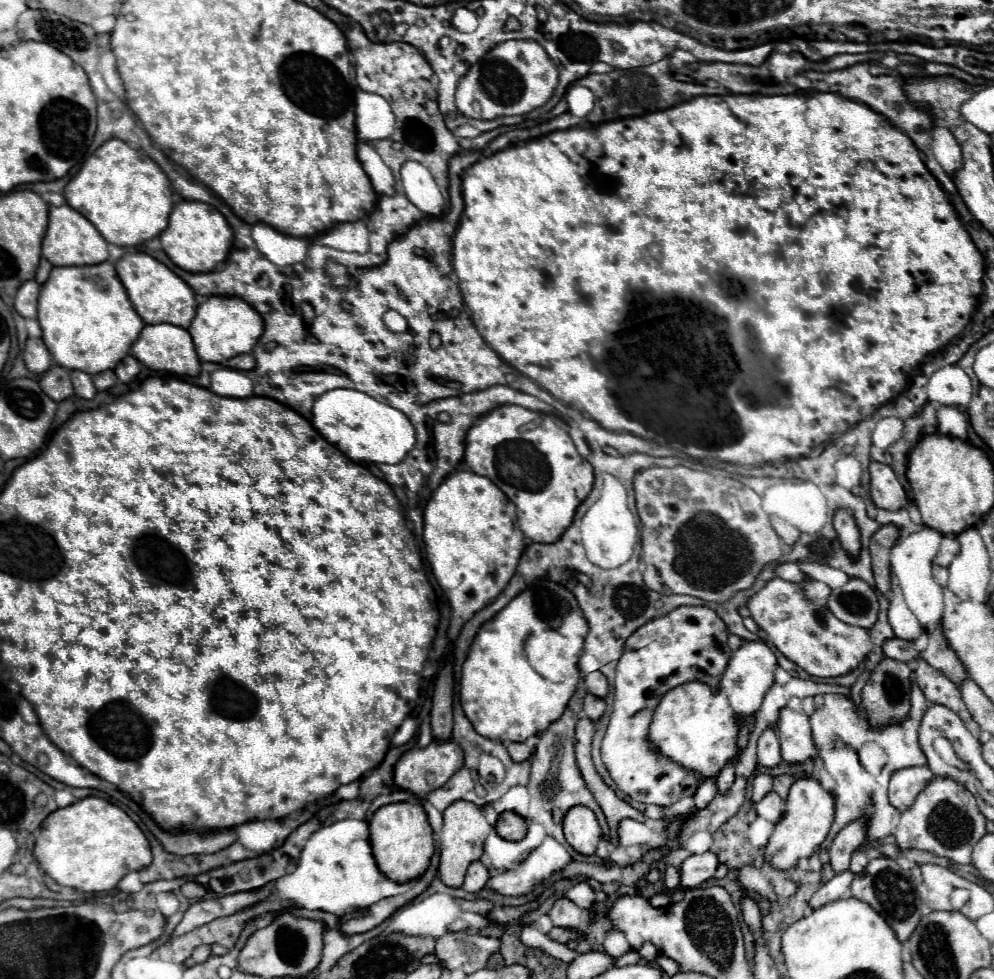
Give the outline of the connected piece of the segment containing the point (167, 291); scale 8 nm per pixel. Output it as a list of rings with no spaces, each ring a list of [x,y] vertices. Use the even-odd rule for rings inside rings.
[[[132,252],[132,254],[124,254],[116,262],[116,270],[118,270],[118,276],[120,276],[136,312],[140,314],[140,318],[146,324],[168,322],[168,324],[176,324],[182,328],[190,326],[190,322],[196,314],[196,306],[198,306],[196,294],[166,264],[158,262],[156,258],[152,258],[146,252]]]

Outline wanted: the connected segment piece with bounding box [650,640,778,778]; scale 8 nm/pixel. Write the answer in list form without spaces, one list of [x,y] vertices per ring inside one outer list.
[[[746,642],[730,658],[718,694],[712,694],[710,686],[704,682],[686,682],[664,694],[650,726],[650,742],[660,748],[664,756],[670,756],[680,766],[698,772],[702,778],[718,776],[718,772],[728,762],[734,762],[740,752],[736,746],[740,724],[734,716],[750,716],[760,708],[764,694],[774,684],[776,668],[778,660],[766,642]]]

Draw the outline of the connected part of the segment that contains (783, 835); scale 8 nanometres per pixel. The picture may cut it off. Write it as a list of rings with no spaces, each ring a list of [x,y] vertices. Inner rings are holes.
[[[800,778],[790,786],[788,798],[792,800],[792,808],[784,810],[784,816],[776,824],[768,846],[764,848],[766,860],[772,862],[776,870],[790,870],[796,866],[798,858],[808,858],[814,854],[814,848],[820,846],[832,826],[834,820],[834,798],[816,778]]]

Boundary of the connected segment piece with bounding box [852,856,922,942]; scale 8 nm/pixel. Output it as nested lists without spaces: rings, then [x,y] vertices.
[[[880,856],[880,858],[870,860],[868,868],[860,876],[854,876],[854,880],[852,880],[852,896],[858,898],[858,900],[868,902],[878,914],[882,914],[884,920],[896,932],[900,942],[910,938],[910,934],[914,932],[914,928],[918,926],[918,922],[922,918],[922,912],[920,912],[922,900],[920,900],[918,892],[910,886],[908,872],[894,858]]]

